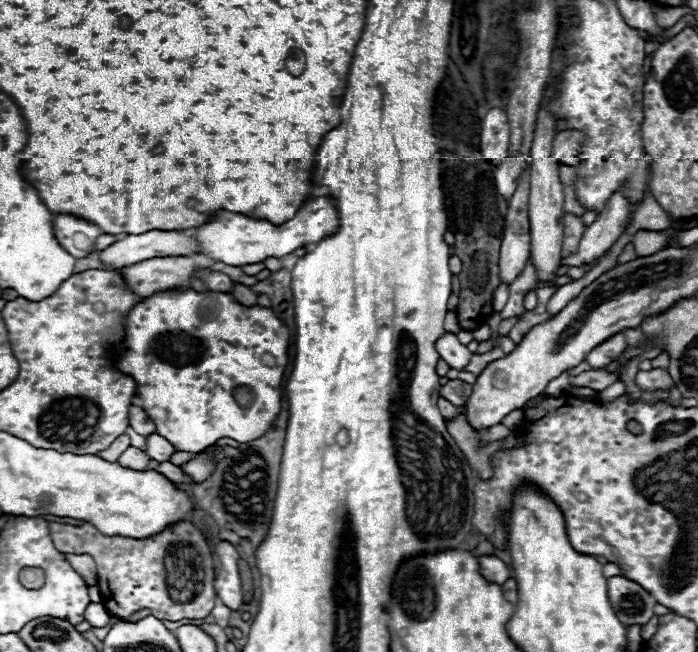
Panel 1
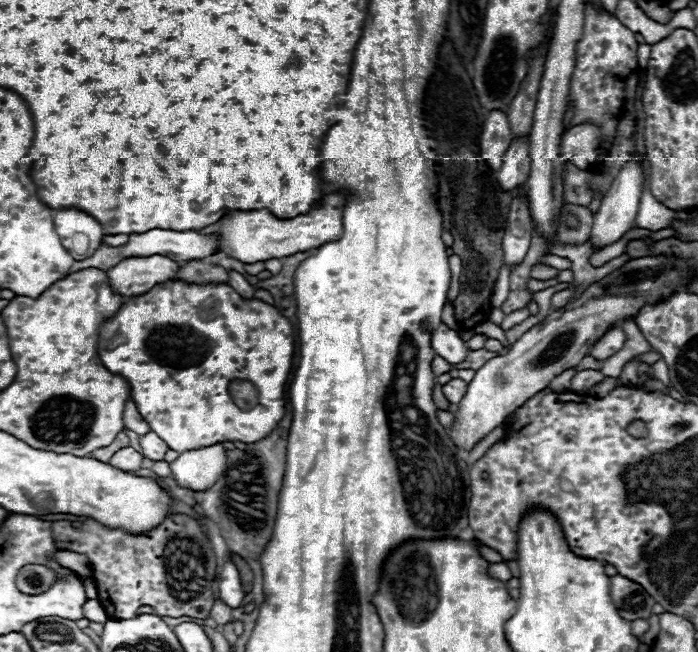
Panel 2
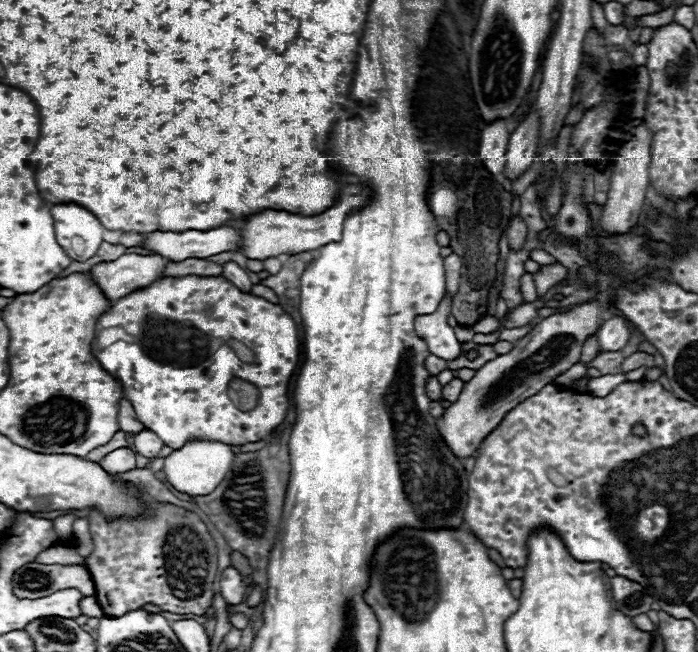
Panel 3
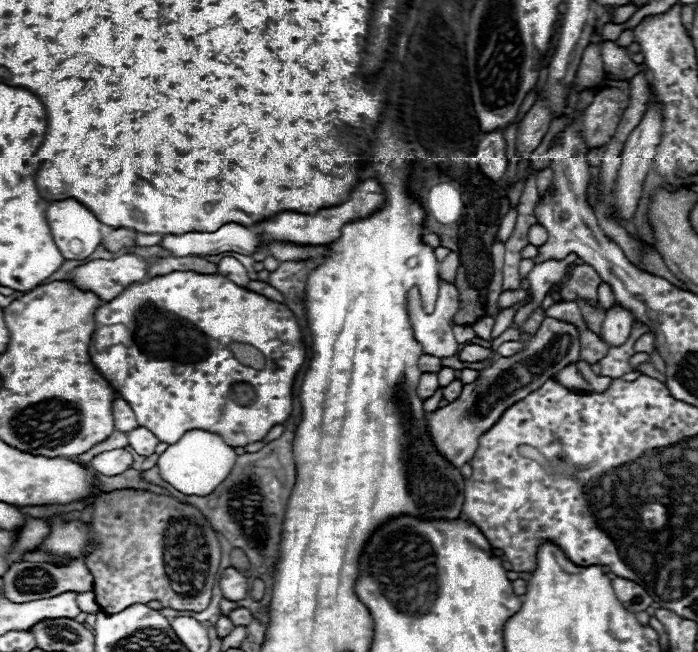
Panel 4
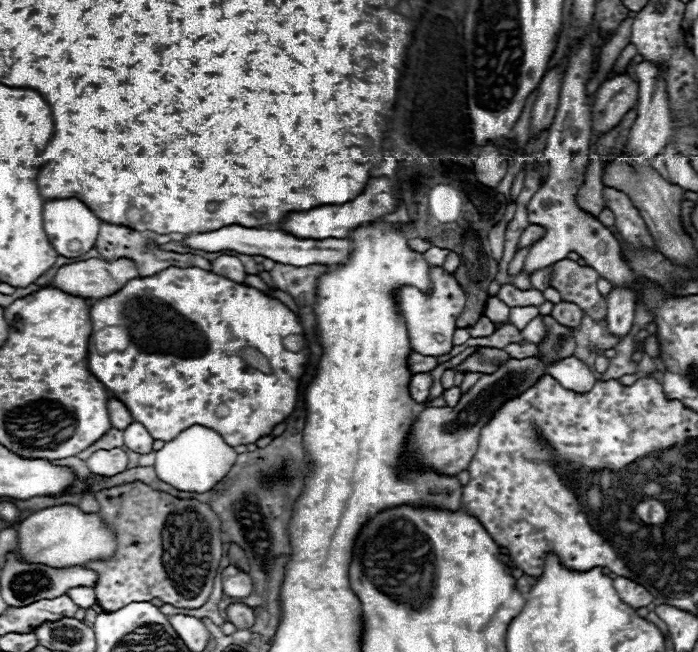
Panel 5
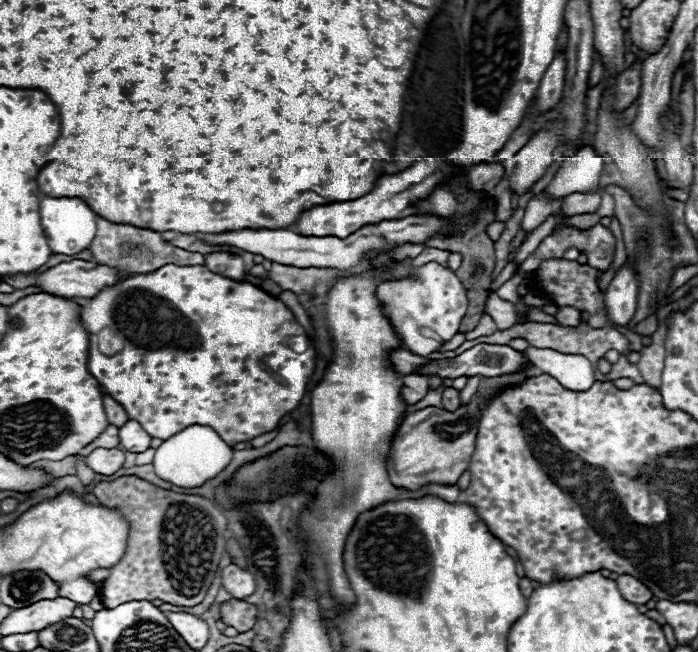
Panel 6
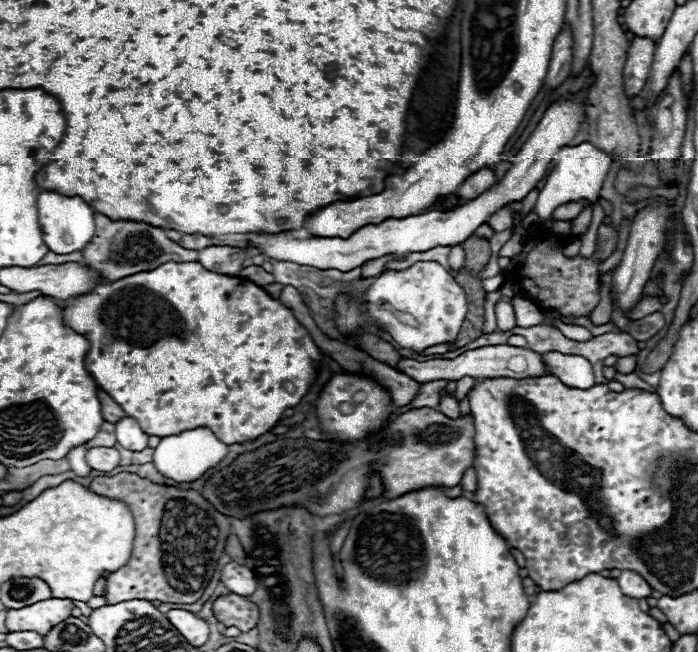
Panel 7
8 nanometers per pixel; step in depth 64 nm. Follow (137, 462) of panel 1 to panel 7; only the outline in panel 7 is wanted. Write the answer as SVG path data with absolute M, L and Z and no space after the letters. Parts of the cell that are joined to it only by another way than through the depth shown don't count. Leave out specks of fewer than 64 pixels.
M92 448L86 452L86 462L92 470L110 472L120 464L120 452L116 448Z

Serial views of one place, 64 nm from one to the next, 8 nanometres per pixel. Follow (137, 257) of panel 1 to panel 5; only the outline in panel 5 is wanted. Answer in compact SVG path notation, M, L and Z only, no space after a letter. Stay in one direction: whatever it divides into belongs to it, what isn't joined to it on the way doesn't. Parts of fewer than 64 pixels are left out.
M224 226L214 232L202 232L202 234L190 234L182 238L182 244L192 250L204 250L204 252L220 252L220 250L234 250L240 254L260 254L274 262L292 262L292 266L308 266L308 264L340 264L348 258L352 246L348 240L340 238L328 238L328 240L300 240L292 234L280 232L280 230L258 230L258 228L244 228L244 226Z

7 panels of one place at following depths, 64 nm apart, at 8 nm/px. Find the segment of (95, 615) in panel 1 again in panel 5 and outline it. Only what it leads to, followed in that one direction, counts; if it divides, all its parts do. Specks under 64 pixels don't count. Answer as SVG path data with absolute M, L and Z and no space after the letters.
M78 586L76 590L68 590L68 596L84 610L92 608L96 604L96 596L94 596L94 588L84 588L84 586Z

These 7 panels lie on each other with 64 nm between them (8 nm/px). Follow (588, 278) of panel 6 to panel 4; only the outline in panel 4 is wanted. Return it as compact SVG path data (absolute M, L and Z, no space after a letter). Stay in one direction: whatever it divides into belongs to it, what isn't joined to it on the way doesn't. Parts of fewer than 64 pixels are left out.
M582 264L572 270L572 276L566 280L560 294L562 294L562 300L586 298L596 304L596 298L598 298L596 292L600 284L602 284L602 278L596 274L596 270L588 264Z

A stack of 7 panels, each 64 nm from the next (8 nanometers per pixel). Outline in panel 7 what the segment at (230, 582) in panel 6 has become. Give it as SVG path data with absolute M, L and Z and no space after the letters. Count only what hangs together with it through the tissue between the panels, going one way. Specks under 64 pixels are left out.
M230 562L222 568L222 584L238 596L250 596L256 590L256 576L250 568Z

